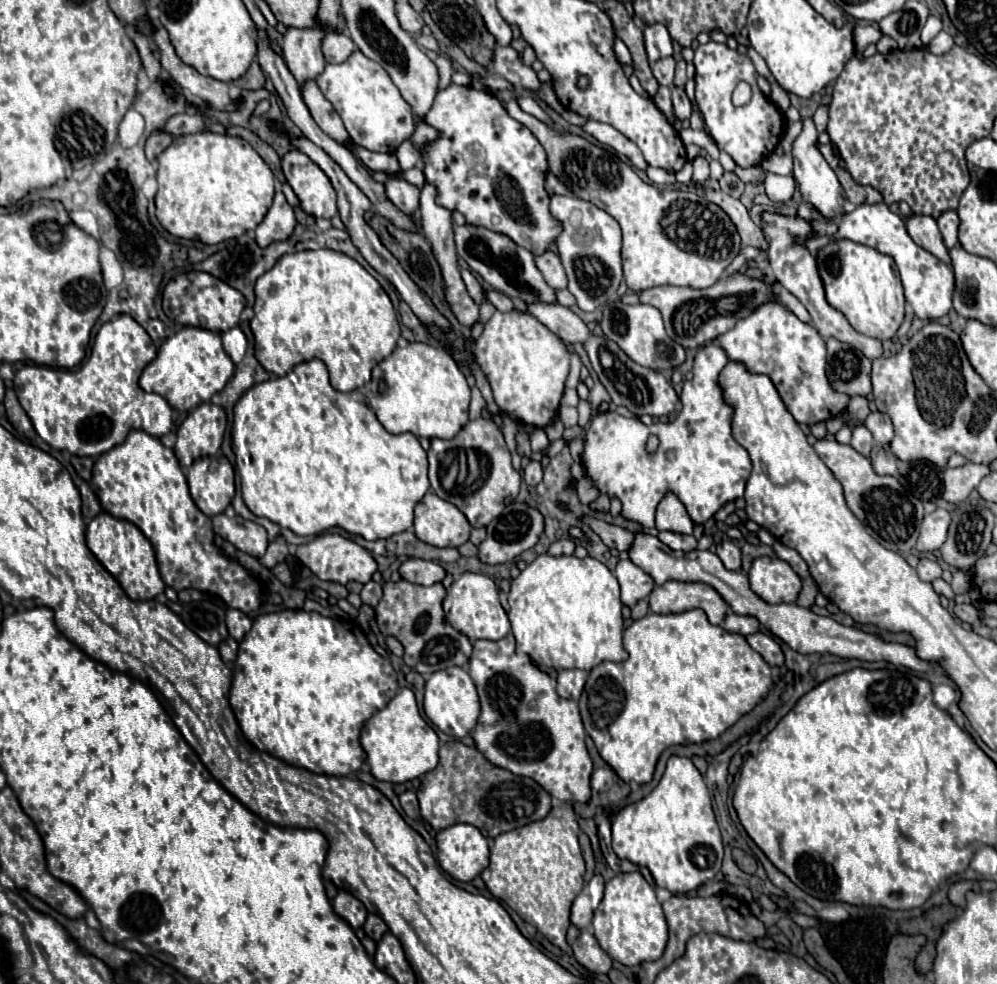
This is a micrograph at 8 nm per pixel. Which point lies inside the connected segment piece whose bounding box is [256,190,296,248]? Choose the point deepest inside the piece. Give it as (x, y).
(279, 223)

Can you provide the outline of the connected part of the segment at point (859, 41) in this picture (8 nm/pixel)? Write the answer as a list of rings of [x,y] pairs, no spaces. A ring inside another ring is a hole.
[[[866,24],[866,26],[856,26],[856,28],[854,28],[856,52],[862,54],[862,52],[866,50],[866,46],[876,44],[876,42],[880,40],[880,36],[882,36],[882,32],[876,30],[876,28],[872,28],[872,26],[868,26],[868,24]]]

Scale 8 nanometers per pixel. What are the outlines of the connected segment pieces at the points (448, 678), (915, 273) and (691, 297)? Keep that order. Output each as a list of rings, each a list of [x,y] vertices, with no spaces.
[[[452,666],[446,670],[434,672],[426,680],[424,712],[434,726],[438,726],[444,734],[448,734],[452,738],[464,738],[466,734],[470,734],[480,716],[480,702],[478,702],[476,686],[474,686],[470,674],[460,666]]]
[[[860,204],[852,212],[842,214],[838,224],[838,232],[834,238],[852,240],[870,248],[876,248],[882,254],[892,256],[902,274],[902,286],[906,294],[906,302],[914,308],[914,314],[920,320],[936,320],[944,316],[952,308],[952,292],[954,292],[954,272],[948,264],[940,262],[928,250],[914,244],[904,228],[902,216],[890,212],[886,204]]]
[[[744,272],[726,274],[714,286],[704,288],[704,290],[678,288],[678,286],[656,286],[656,288],[648,288],[640,292],[642,304],[650,304],[660,310],[668,336],[674,342],[690,350],[696,350],[708,342],[714,342],[718,336],[732,330],[738,318],[750,316],[758,308],[758,304],[766,304],[766,300],[778,300],[778,304],[786,304],[786,308],[790,308],[790,312],[794,312],[798,320],[802,320],[804,324],[812,324],[810,314],[806,312],[802,302],[792,292],[788,292],[780,282],[766,284],[764,280],[750,278]]]

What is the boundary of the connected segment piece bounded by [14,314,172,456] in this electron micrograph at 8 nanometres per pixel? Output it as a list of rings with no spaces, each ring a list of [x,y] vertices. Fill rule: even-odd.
[[[128,314],[116,316],[114,320],[106,322],[92,346],[92,354],[88,362],[84,362],[76,370],[60,370],[60,368],[46,368],[46,366],[24,366],[16,372],[14,390],[16,396],[32,420],[34,430],[38,436],[56,450],[68,450],[74,456],[100,456],[122,444],[130,430],[144,430],[154,438],[164,438],[172,430],[172,408],[170,404],[158,396],[142,392],[138,386],[138,378],[142,370],[156,358],[156,344],[146,334],[146,330]]]

